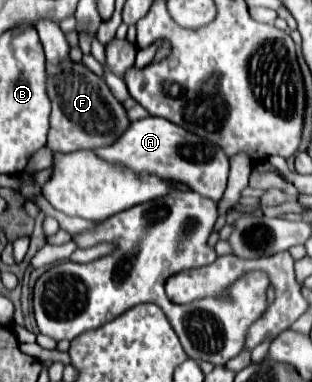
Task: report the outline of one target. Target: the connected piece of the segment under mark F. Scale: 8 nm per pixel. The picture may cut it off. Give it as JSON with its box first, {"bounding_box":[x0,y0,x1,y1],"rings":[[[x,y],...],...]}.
{"bounding_box":[48,59,130,153],"rings":[[[66,59],[62,67],[48,67],[50,87],[48,95],[52,101],[52,115],[50,115],[50,133],[48,133],[48,147],[54,153],[70,153],[76,149],[94,149],[106,147],[122,135],[122,131],[130,125],[122,103],[114,99],[104,79],[96,77],[88,71],[82,63],[72,63]]]}

